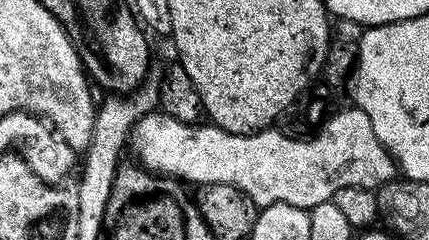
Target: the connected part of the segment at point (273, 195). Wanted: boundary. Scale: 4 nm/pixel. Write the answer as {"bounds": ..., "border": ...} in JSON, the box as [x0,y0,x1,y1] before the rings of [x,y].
{"bounds":[127,108,399,211],"border":[[[350,108],[335,114],[326,117],[323,125],[318,129],[322,130],[318,132],[317,138],[301,139],[288,138],[287,135],[280,134],[277,128],[258,130],[256,134],[232,134],[212,124],[188,126],[171,116],[154,112],[144,114],[133,125],[127,142],[130,147],[133,145],[133,154],[137,157],[134,159],[146,170],[184,180],[186,183],[201,182],[200,184],[234,186],[242,190],[258,208],[276,202],[286,202],[311,211],[314,206],[330,201],[337,189],[358,186],[376,191],[378,186],[394,181],[399,174],[397,163],[383,149],[381,141],[374,136],[371,124],[363,111]]]}

